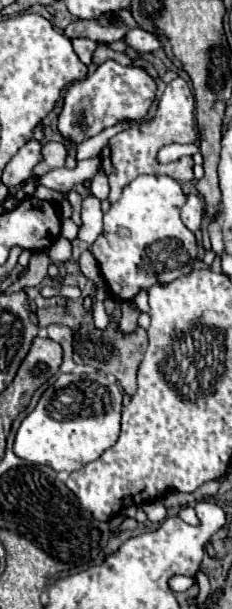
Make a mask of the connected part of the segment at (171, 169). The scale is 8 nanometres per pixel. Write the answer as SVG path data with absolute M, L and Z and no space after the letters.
M176 77L174 81L168 83L160 103L158 103L158 111L156 111L152 123L142 123L134 129L122 131L108 141L108 147L104 147L100 153L100 161L102 161L104 173L108 175L108 181L110 181L110 195L108 195L110 203L118 201L122 189L132 179L136 179L138 175L144 175L144 173L168 175L178 183L188 183L194 179L192 157L182 157L182 159L178 159L174 163L166 163L166 165L156 159L156 153L168 143L194 143L198 139L194 112L195 99L192 89L188 87L188 83L182 77Z

